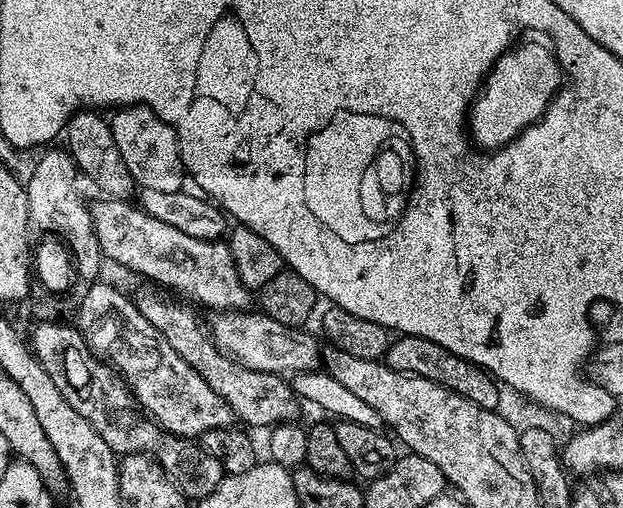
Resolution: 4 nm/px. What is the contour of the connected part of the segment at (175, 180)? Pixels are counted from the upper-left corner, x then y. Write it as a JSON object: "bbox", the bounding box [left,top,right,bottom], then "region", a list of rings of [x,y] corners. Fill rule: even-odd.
{"bbox":[111,105,187,193],"region":[[[129,105],[124,109],[117,109],[112,112],[111,126],[114,143],[122,155],[122,161],[126,163],[126,169],[138,188],[146,187],[155,189],[159,193],[175,193],[182,190],[184,179],[187,179],[187,172],[181,161],[181,146],[177,143],[177,134],[173,126],[163,122],[158,115],[153,114],[150,107],[144,105]]]}

